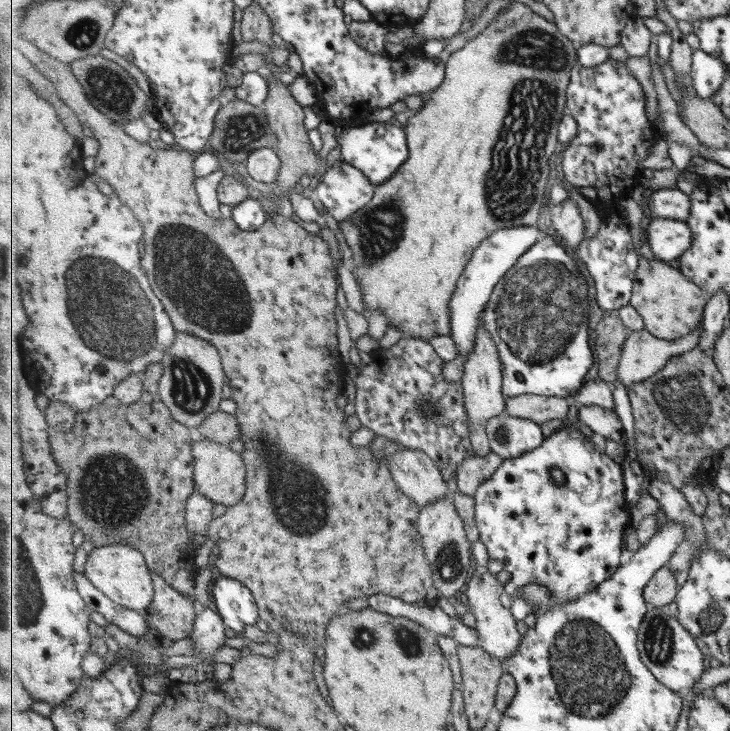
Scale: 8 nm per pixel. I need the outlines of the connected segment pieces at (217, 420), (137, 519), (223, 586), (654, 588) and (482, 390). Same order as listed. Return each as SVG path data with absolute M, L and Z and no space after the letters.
M223 410L209 414L198 431L202 438L218 443L229 443L241 439L241 425L237 415Z
M114 395L99 403L95 408L89 411L76 413L76 424L72 430L67 432L53 431L51 435L53 444L53 453L56 461L64 472L68 474L68 515L69 519L75 524L75 528L81 530L85 538L95 547L111 546L124 544L139 550L145 555L148 561L148 567L159 573L169 584L172 584L177 591L181 591L193 599L193 586L195 586L195 551L191 548L191 536L185 526L185 512L188 512L188 501L191 495L196 492L196 482L194 480L195 458L193 456L193 441L189 427L184 426L176 420L170 408L162 400L159 402L151 401L150 403L139 402L126 405Z
M225 576L216 578L212 596L225 625L239 636L245 626L255 625L260 619L258 602L252 590L235 578Z
M665 566L657 571L652 582L645 587L644 597L652 608L667 608L671 602L676 602L680 584L677 582L676 573Z
M480 326L477 329L475 349L469 353L464 366L462 385L465 393L465 407L469 413L469 433L473 441L473 449L477 456L482 457L492 452L491 442L487 436L487 421L506 411L506 395L503 392L503 363L499 355L499 347L489 329Z

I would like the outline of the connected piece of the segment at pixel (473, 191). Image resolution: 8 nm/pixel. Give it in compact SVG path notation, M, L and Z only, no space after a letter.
M521 2L511 3L509 8L504 8L504 10L501 10L499 14L497 14L496 18L491 21L491 24L489 24L489 27L486 30L480 33L477 37L471 39L462 48L453 52L453 54L451 54L447 60L445 60L446 78L444 83L441 84L436 91L433 91L430 94L430 99L425 103L421 110L416 112L407 121L406 132L409 136L410 148L410 154L407 162L405 162L403 167L397 170L392 179L377 186L377 191L372 198L372 202L369 203L367 207L361 208L357 214L351 215L351 217L345 220L345 222L341 225L343 234L345 234L346 242L352 250L352 263L355 268L354 272L357 275L356 280L357 283L359 283L361 292L363 292L365 306L367 306L369 310L383 310L383 312L387 314L387 321L390 324L397 326L397 328L401 330L403 333L403 338L408 337L413 339L424 339L426 341L431 340L431 338L435 338L435 336L450 336L452 332L452 298L453 295L456 294L458 284L464 277L465 269L467 268L469 261L472 259L472 256L475 254L477 247L480 247L481 243L483 243L485 239L488 239L489 236L491 236L497 230L521 226L535 226L537 224L537 220L539 220L539 210L541 210L543 200L545 200L545 188L548 187L547 184L551 184L549 182L549 178L551 178L551 176L549 176L549 158L555 154L555 148L559 146L559 142L557 142L557 136L559 136L559 134L557 134L557 132L560 132L561 121L568 112L568 86L572 79L572 71L579 63L580 58L578 45L573 43L568 37L565 37L554 22L547 22L547 20L545 20L545 16L541 16L541 12L533 12L533 8L529 8L529 4L521 4Z

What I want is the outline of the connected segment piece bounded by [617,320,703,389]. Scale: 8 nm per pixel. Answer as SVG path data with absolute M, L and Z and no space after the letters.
M703 320L701 326L697 327L697 330L693 330L692 334L675 340L656 337L646 328L631 332L625 341L625 345L623 345L621 364L619 365L619 380L617 381L623 382L623 385L629 389L629 386L633 386L633 384L651 379L657 372L668 366L669 362L672 362L672 359L676 358L678 354L681 355L697 347L699 340L701 340L701 334L703 334Z

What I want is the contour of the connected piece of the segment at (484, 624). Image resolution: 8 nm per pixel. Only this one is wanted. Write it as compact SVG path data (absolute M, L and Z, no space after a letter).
M475 566L466 589L466 598L479 630L479 645L487 652L497 656L503 663L507 658L513 658L521 646L522 636L517 630L517 618L513 614L509 601L506 599L505 584L497 580L495 573L489 572L486 566Z

